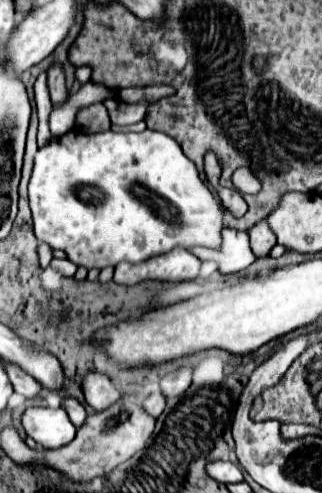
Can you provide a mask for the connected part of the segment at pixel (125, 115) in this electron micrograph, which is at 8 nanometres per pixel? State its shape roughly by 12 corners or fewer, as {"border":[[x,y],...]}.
{"border":[[104,100],[112,124],[144,120],[148,102]]}

